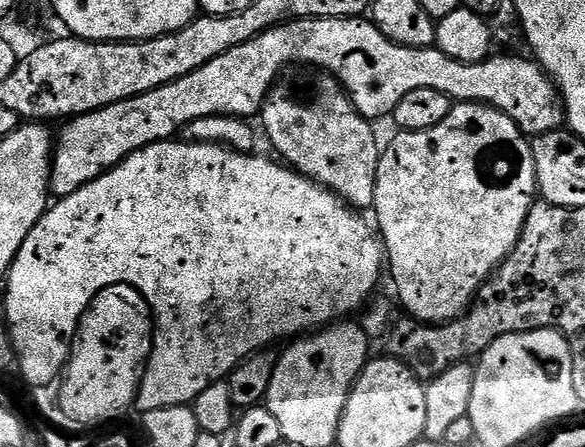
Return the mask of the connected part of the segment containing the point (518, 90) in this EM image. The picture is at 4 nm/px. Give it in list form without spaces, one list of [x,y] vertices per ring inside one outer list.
[[[303,17],[290,19],[280,25],[273,26],[266,33],[260,33],[255,39],[243,43],[239,47],[231,47],[231,51],[223,51],[219,59],[211,59],[211,63],[203,63],[199,71],[191,71],[191,75],[183,75],[183,79],[175,79],[175,83],[167,83],[163,87],[155,87],[155,91],[147,91],[143,95],[135,95],[126,101],[111,103],[93,113],[85,113],[82,117],[66,120],[60,126],[61,134],[55,137],[53,151],[53,170],[49,187],[54,198],[60,199],[79,191],[87,183],[99,179],[109,169],[114,169],[127,155],[139,151],[156,141],[167,141],[176,138],[187,123],[195,119],[207,119],[211,115],[227,115],[228,117],[243,117],[253,119],[265,107],[269,91],[277,84],[279,78],[290,67],[316,67],[337,78],[337,82],[345,88],[345,93],[351,103],[370,123],[377,123],[380,117],[388,118],[399,107],[399,99],[411,91],[434,89],[443,91],[454,103],[474,101],[477,105],[489,105],[498,109],[503,115],[511,118],[526,135],[550,133],[566,124],[565,107],[561,100],[553,78],[528,56],[505,55],[496,57],[490,55],[479,63],[459,63],[459,59],[451,59],[451,55],[443,55],[435,47],[416,49],[395,43],[379,31],[372,20],[365,17],[340,17],[339,19],[319,19],[318,17]]]

